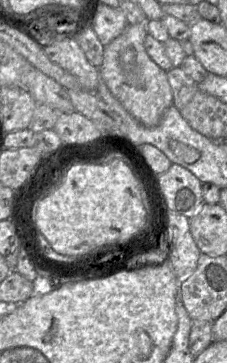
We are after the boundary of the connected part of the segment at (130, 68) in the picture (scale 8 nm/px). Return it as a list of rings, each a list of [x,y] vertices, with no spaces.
[[[146,17],[138,24],[128,25],[118,37],[104,46],[103,63],[99,71],[111,94],[135,119],[146,127],[156,127],[165,111],[173,105],[173,93],[167,71],[159,67],[145,50],[148,21]]]

